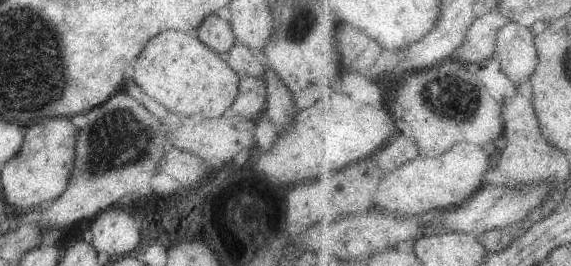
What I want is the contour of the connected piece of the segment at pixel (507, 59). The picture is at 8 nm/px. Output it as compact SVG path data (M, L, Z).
M512 23L500 31L495 57L502 63L502 69L510 77L515 87L522 87L528 81L532 82L532 77L538 73L538 67L541 64L537 36L534 35L534 31L531 28L522 24Z

